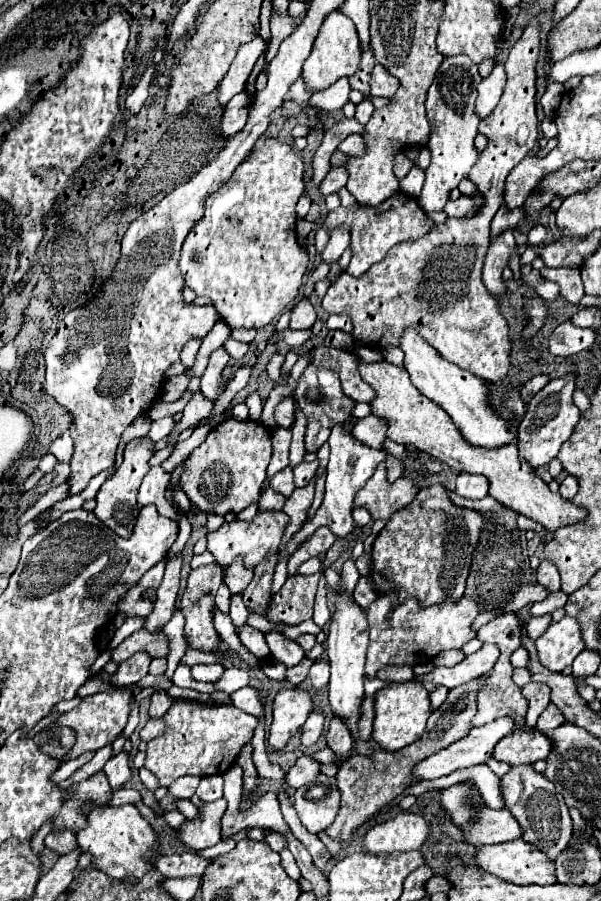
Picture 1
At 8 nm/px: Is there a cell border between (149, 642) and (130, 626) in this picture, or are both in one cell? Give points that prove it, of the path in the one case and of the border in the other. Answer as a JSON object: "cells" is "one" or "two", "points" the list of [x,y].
{"cells":"two","points":[[113,650],[129,635],[145,628]]}

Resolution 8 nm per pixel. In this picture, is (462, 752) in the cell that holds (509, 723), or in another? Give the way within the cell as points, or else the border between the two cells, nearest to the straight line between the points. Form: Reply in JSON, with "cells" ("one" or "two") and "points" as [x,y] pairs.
{"cells":"one","points":[[484,742]]}

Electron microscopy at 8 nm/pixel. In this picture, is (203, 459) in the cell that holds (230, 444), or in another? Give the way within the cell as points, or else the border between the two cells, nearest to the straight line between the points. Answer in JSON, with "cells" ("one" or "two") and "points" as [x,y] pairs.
{"cells":"one","points":[[218,455]]}

